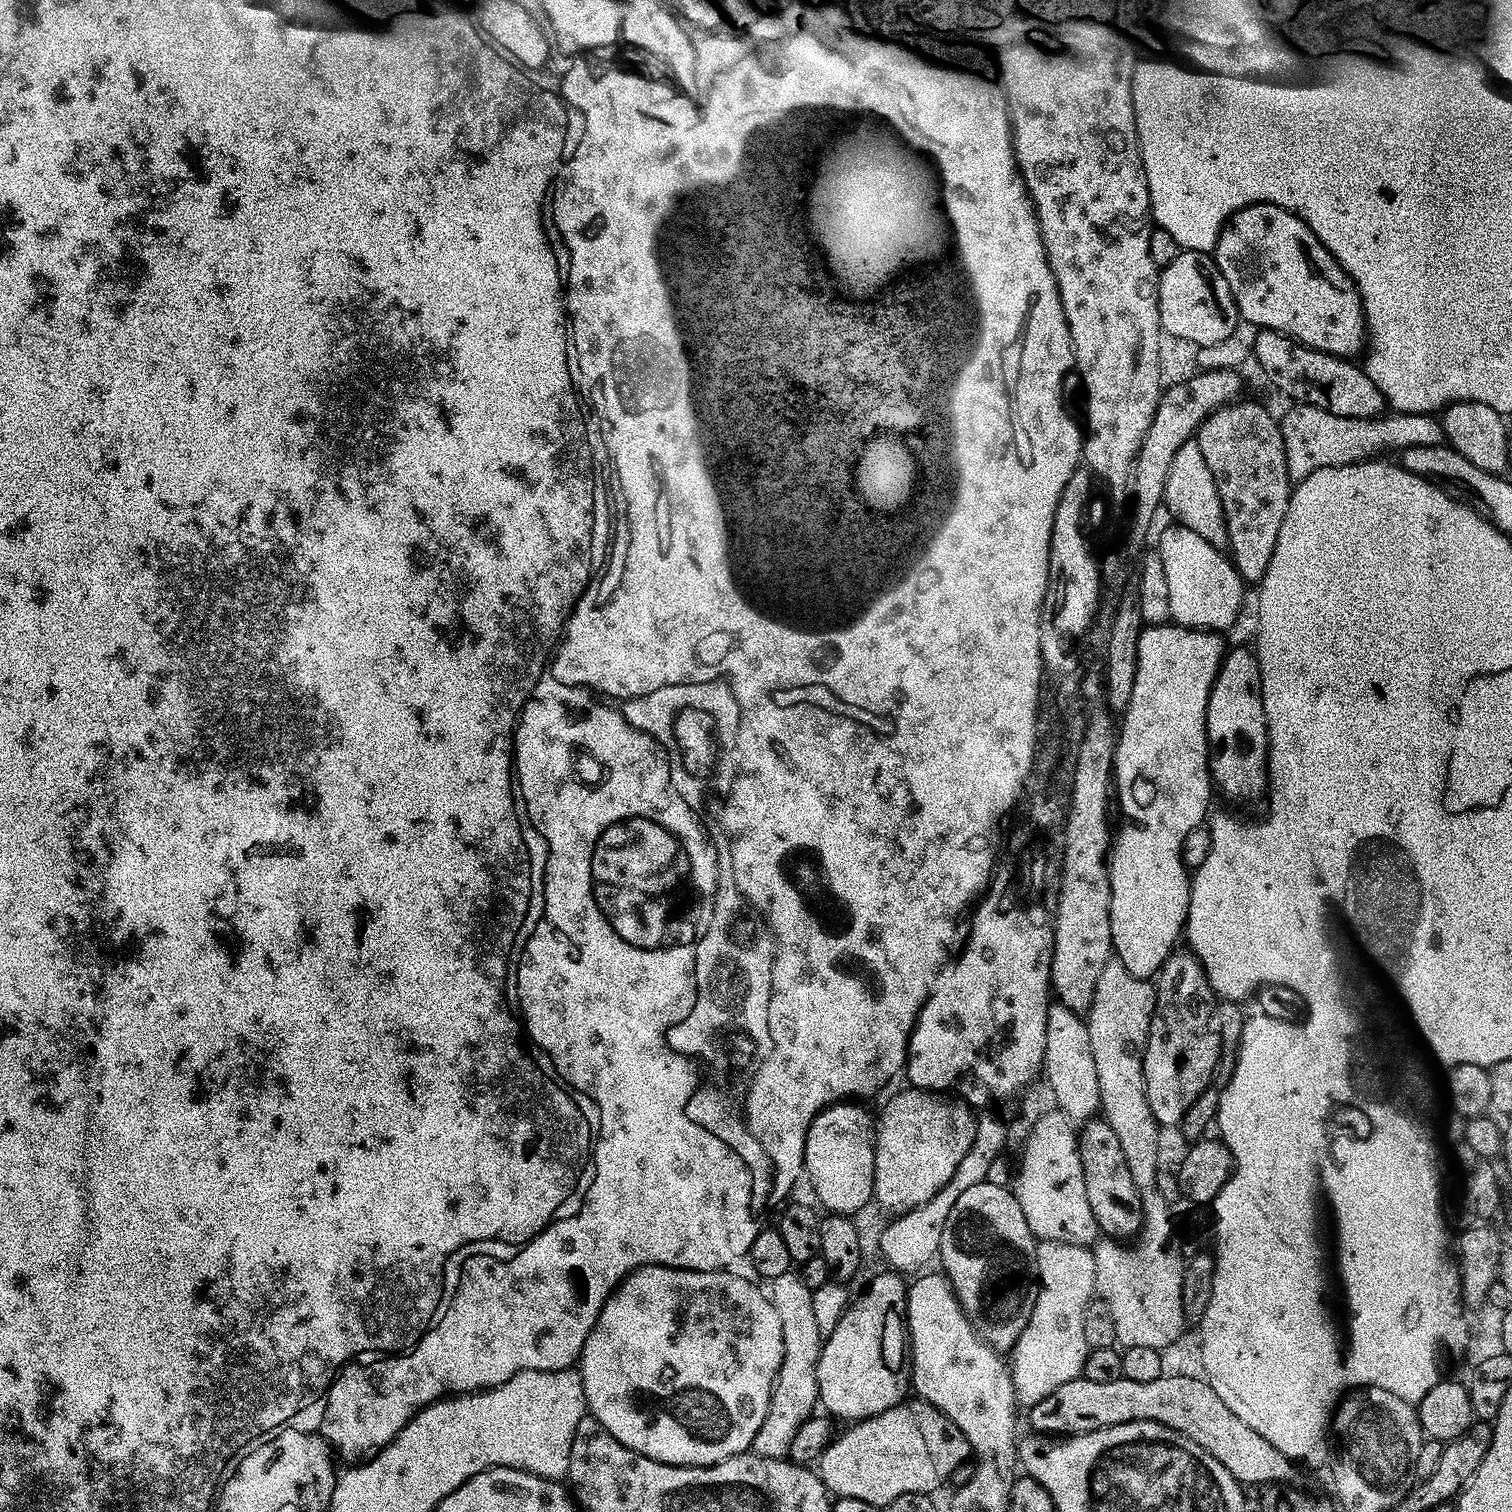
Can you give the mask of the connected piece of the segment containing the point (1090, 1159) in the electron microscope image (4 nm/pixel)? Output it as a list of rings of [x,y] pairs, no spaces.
[[[1103,1118],[1085,1121],[1081,1128],[1077,1135],[1079,1156],[1086,1195],[1099,1231],[1111,1239],[1131,1239],[1140,1231],[1143,1212],[1140,1195],[1134,1186],[1134,1180],[1130,1175],[1130,1168],[1126,1163],[1122,1146],[1119,1145],[1117,1134]]]

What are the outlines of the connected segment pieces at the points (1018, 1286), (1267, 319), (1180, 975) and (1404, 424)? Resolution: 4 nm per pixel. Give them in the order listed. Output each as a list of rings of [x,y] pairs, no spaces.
[[[984,1181],[976,1186],[970,1186],[958,1198],[958,1202],[954,1202],[954,1210],[950,1210],[950,1218],[946,1218],[939,1255],[939,1259],[944,1260],[943,1271],[951,1280],[952,1290],[965,1312],[975,1314],[984,1308],[986,1315],[996,1316],[996,1328],[1000,1331],[1001,1345],[999,1344],[999,1347],[1001,1349],[1011,1350],[1018,1342],[1022,1330],[1026,1330],[1026,1322],[1030,1322],[1030,1314],[1036,1305],[1040,1289],[1037,1247],[1037,1236],[1027,1225],[1026,1216],[1023,1214],[1022,1206],[1019,1205],[1018,1198],[1005,1185]]]
[[[1251,204],[1242,210],[1238,210],[1229,220],[1220,228],[1220,233],[1216,239],[1216,250],[1214,253],[1216,268],[1222,274],[1226,286],[1236,303],[1236,311],[1240,314],[1240,319],[1246,325],[1253,324],[1253,329],[1268,329],[1278,331],[1286,335],[1297,345],[1303,345],[1306,348],[1313,348],[1314,351],[1322,351],[1328,355],[1336,357],[1352,358],[1356,351],[1359,353],[1366,344],[1366,333],[1364,331],[1364,313],[1360,305],[1360,296],[1356,293],[1356,288],[1352,285],[1352,280],[1345,275],[1339,263],[1331,254],[1318,242],[1318,238],[1311,230],[1294,214],[1282,210],[1282,206],[1273,204]]]
[[[1173,951],[1161,966],[1154,980],[1156,1009],[1148,1027],[1148,1041],[1144,1043],[1144,1093],[1157,1124],[1177,1126],[1189,1115],[1192,1103],[1204,1092],[1208,1083],[1213,1083],[1216,1063],[1220,1060],[1220,1037],[1214,1028],[1214,993],[1208,987],[1204,969],[1187,951]]]
[[[1297,403],[1284,419],[1279,421],[1281,442],[1284,445],[1284,454],[1288,476],[1293,481],[1305,480],[1314,470],[1322,470],[1330,466],[1342,466],[1343,464],[1358,464],[1371,461],[1379,452],[1393,452],[1399,454],[1407,448],[1414,446],[1434,446],[1444,440],[1444,432],[1440,428],[1440,421],[1429,413],[1404,413],[1395,412],[1381,414],[1375,419],[1370,417],[1339,417],[1338,414],[1327,413],[1326,410],[1316,409],[1312,405]]]

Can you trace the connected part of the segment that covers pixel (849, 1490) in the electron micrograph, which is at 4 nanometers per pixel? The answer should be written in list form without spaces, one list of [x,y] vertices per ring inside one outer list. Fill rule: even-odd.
[[[919,1398],[905,1399],[882,1414],[845,1428],[848,1429],[840,1437],[829,1440],[818,1459],[820,1481],[833,1497],[860,1499],[879,1510],[894,1502],[894,1498],[898,1498],[904,1492],[935,1493],[935,1488],[947,1485],[951,1481],[954,1466],[958,1466],[970,1456],[970,1445],[962,1430],[954,1426],[954,1422],[950,1422],[947,1414],[937,1410],[927,1400]]]

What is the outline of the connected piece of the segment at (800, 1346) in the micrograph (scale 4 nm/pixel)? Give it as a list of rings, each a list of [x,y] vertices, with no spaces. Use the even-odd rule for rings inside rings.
[[[786,1272],[770,1282],[770,1299],[778,1310],[782,1322],[783,1362],[772,1389],[770,1410],[755,1435],[752,1450],[760,1457],[783,1459],[791,1446],[797,1430],[807,1421],[817,1407],[817,1362],[823,1348],[823,1339],[815,1319],[813,1289],[805,1286],[797,1273]]]

